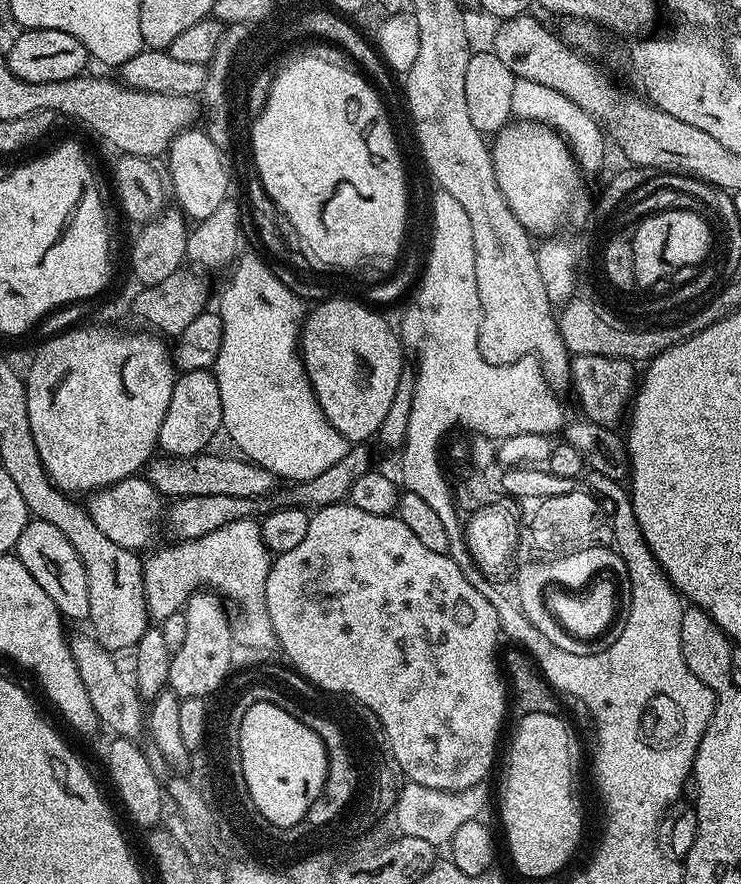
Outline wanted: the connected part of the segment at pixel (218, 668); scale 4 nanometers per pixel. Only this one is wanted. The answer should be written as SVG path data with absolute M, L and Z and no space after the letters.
M199 590L188 599L182 611L186 618L186 638L182 646L173 652L170 662L170 674L168 675L168 688L181 698L212 698L212 695L224 684L224 679L229 679L234 665L231 660L232 626L233 621L224 610L225 601L215 591Z

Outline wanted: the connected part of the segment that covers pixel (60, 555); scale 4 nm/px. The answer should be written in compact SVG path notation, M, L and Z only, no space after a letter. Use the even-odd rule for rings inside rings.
M35 518L29 519L28 525L22 530L22 538L18 538L14 555L20 559L22 566L26 566L26 570L30 570L30 574L34 574L34 582L38 582L38 586L50 594L50 602L58 606L61 616L69 621L87 621L90 590L86 590L86 570L82 566L82 558L78 558L78 550L70 546L66 534L62 534L58 526L50 526L50 522Z

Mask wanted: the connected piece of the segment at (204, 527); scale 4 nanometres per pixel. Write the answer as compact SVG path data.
M357 443L349 447L348 452L334 466L322 470L318 478L301 480L293 483L285 492L277 491L275 494L260 496L256 500L250 498L234 498L226 494L214 494L213 496L185 496L171 501L170 511L167 513L168 532L174 536L177 541L196 540L201 536L210 534L211 531L218 530L219 527L226 526L228 522L234 522L236 519L246 519L255 517L259 514L267 514L284 505L293 508L302 508L305 510L315 510L325 508L331 504L343 504L351 497L352 487L358 478L370 471L368 464L367 443Z

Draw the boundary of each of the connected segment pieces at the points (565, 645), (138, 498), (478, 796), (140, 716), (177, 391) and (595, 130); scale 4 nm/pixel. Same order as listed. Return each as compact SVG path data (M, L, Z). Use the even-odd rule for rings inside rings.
M599 544L586 547L584 550L563 553L553 558L538 558L535 560L538 561L528 562L522 565L516 574L516 592L514 591L514 596L517 601L517 609L524 613L526 618L529 619L554 646L559 647L563 651L569 651L570 654L598 654L599 651L605 651L615 647L619 635L622 634L623 627L626 626L626 618L629 617L630 602L627 598L621 601L618 608L618 615L614 621L612 621L607 632L601 634L599 638L582 640L570 635L566 629L561 626L559 621L553 617L545 604L545 594L547 590L552 587L567 590L583 589L596 577L606 573L612 575L619 583L627 583L628 571L626 570L624 556L609 545Z
M140 474L127 476L109 488L92 492L87 497L86 507L90 518L94 518L94 526L98 526L110 542L118 542L118 546L133 550L141 550L155 538L156 519L160 515L161 519L166 512L166 504L159 490Z
M411 782L405 783L397 794L394 817L396 816L395 831L401 836L423 838L425 842L437 846L447 845L454 838L458 826L477 819L480 811L488 804L487 783L475 784L461 792L446 790L430 790L430 786L422 786Z
M91 634L76 637L73 635L68 645L74 658L74 666L78 666L78 674L82 677L82 686L86 686L86 694L90 694L90 706L94 706L97 721L103 727L105 724L112 731L113 737L139 741L146 732L146 706L135 683L126 672L124 677L123 670L116 665L117 657L107 648L103 648Z
M209 369L180 372L174 382L174 394L170 394L170 406L166 406L166 418L162 422L158 448L166 456L199 456L204 448L221 431L222 394L218 394L218 382Z
M516 80L514 82L514 95L510 106L516 120L537 120L540 124L548 124L561 133L568 141L576 163L579 164L581 173L596 172L604 164L604 144L606 137L594 118L582 110L582 106L574 106L566 94L558 94L558 90L550 90L550 86L542 86L542 82L530 82L529 80Z

